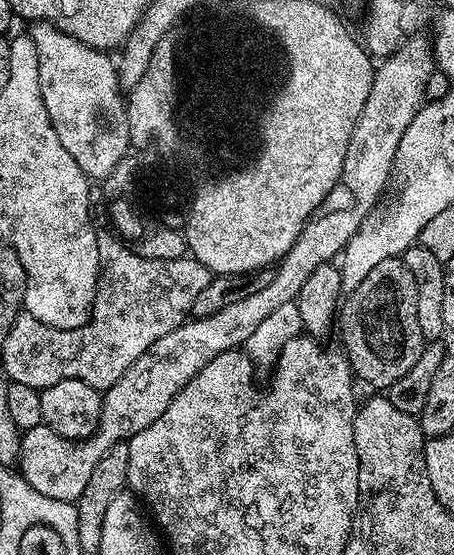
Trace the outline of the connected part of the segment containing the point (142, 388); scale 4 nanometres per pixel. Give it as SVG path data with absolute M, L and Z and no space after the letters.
M417 38L402 44L393 55L382 59L376 65L371 94L367 94L363 114L359 114L359 122L355 122L355 130L347 142L347 154L343 154L343 170L339 188L340 191L345 191L345 204L339 205L338 208L326 207L310 216L299 238L291 246L291 250L287 250L287 254L282 256L276 265L271 278L271 286L266 286L265 289L259 290L259 294L250 294L249 297L241 299L240 302L234 302L231 306L223 306L223 310L218 310L216 314L186 319L185 323L171 330L171 334L163 334L159 342L152 344L125 371L123 378L119 378L115 386L104 389L101 398L101 417L92 436L84 440L71 440L68 436L61 436L56 427L49 425L48 428L48 423L45 422L23 433L19 474L35 491L45 494L47 498L74 502L78 500L83 494L83 486L87 486L87 478L91 478L91 470L95 470L99 458L103 458L103 454L111 450L111 446L128 441L130 436L139 434L139 430L147 430L147 426L151 426L151 422L155 422L155 418L159 418L159 414L167 410L174 396L183 390L183 386L187 386L187 382L191 382L191 378L195 378L195 374L199 374L199 370L203 370L203 366L207 366L207 362L211 362L211 358L224 352L240 349L247 342L247 338L255 334L259 322L263 322L267 314L279 310L279 306L287 306L296 301L299 290L303 290L303 282L307 282L307 278L315 270L319 270L319 266L336 261L340 257L347 242L351 242L353 235L360 230L361 224L374 211L373 207L376 206L377 199L385 192L385 183L390 183L395 150L399 150L399 142L403 134L407 134L407 126L411 126L415 114L422 104L426 103L424 87L427 86L428 78L434 71L432 47L428 43L420 44Z

